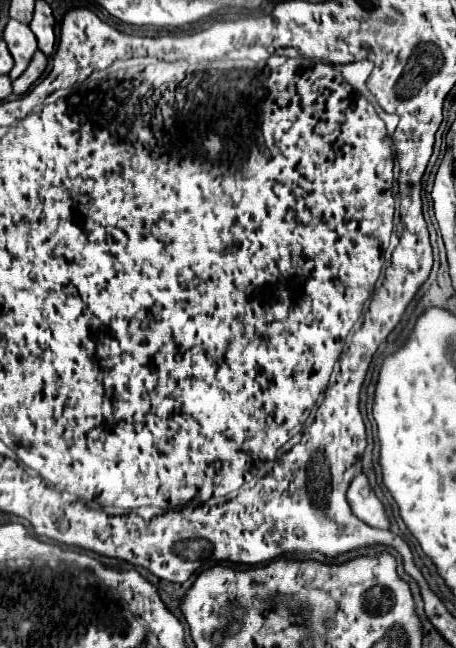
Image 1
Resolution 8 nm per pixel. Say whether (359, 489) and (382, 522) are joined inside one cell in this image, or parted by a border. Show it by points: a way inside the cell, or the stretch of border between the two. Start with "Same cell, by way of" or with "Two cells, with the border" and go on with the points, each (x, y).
Same cell, by way of (362, 507)

